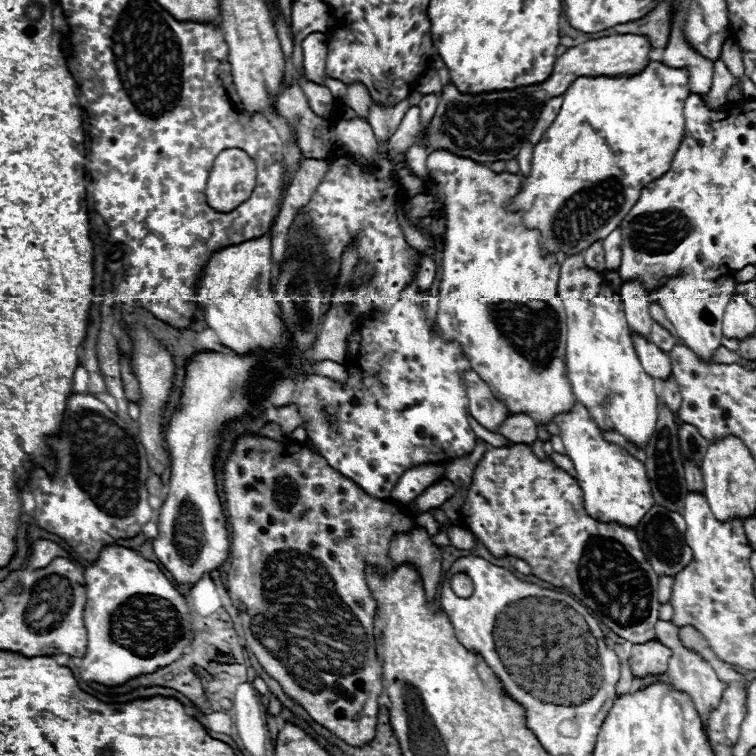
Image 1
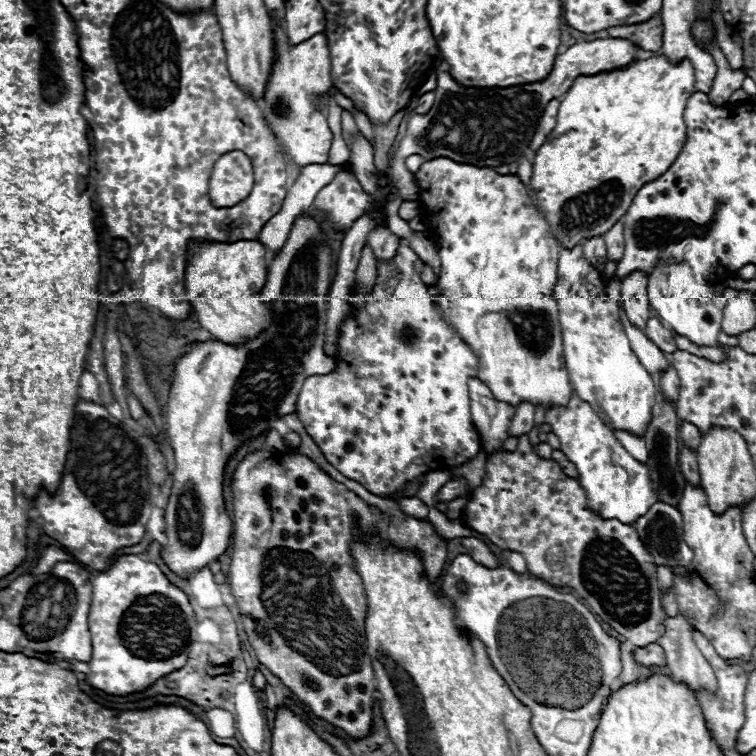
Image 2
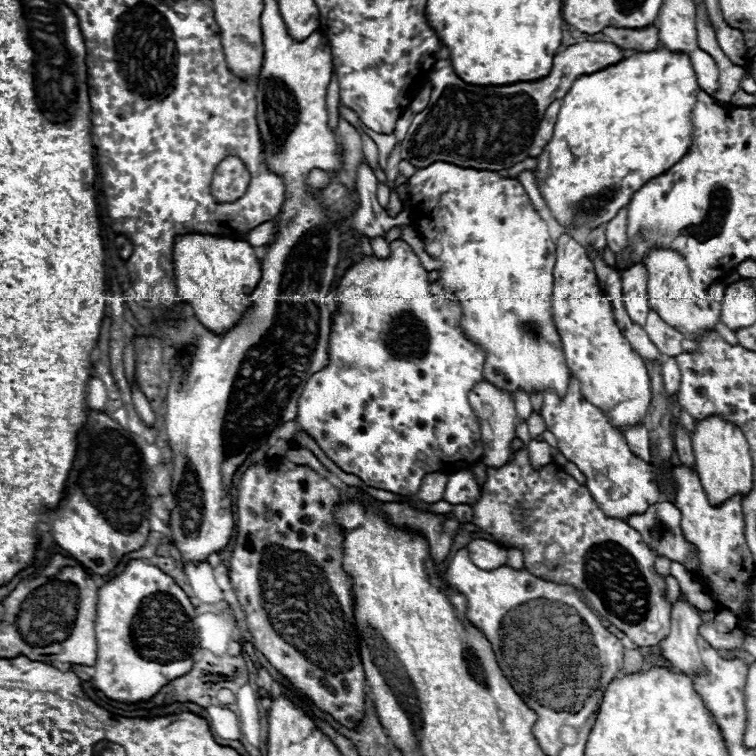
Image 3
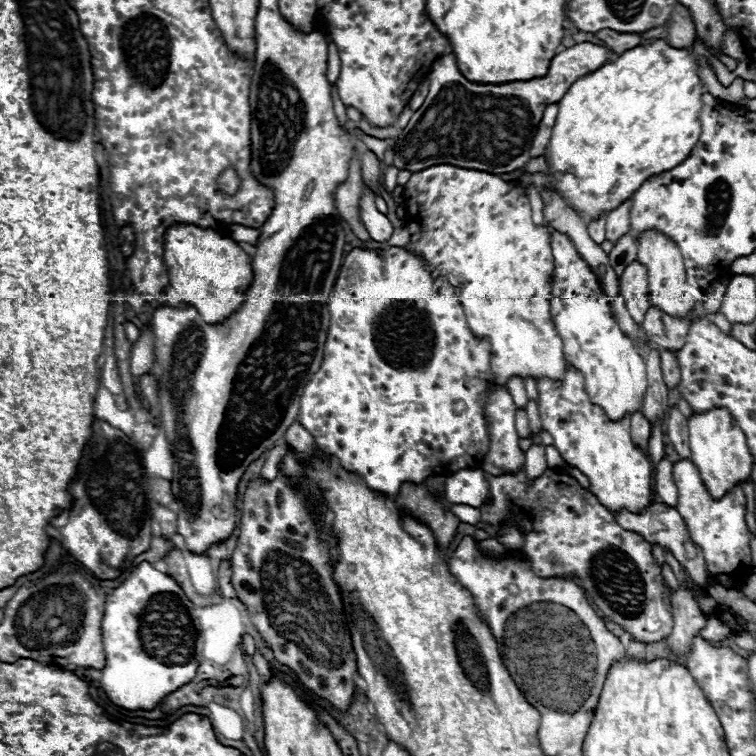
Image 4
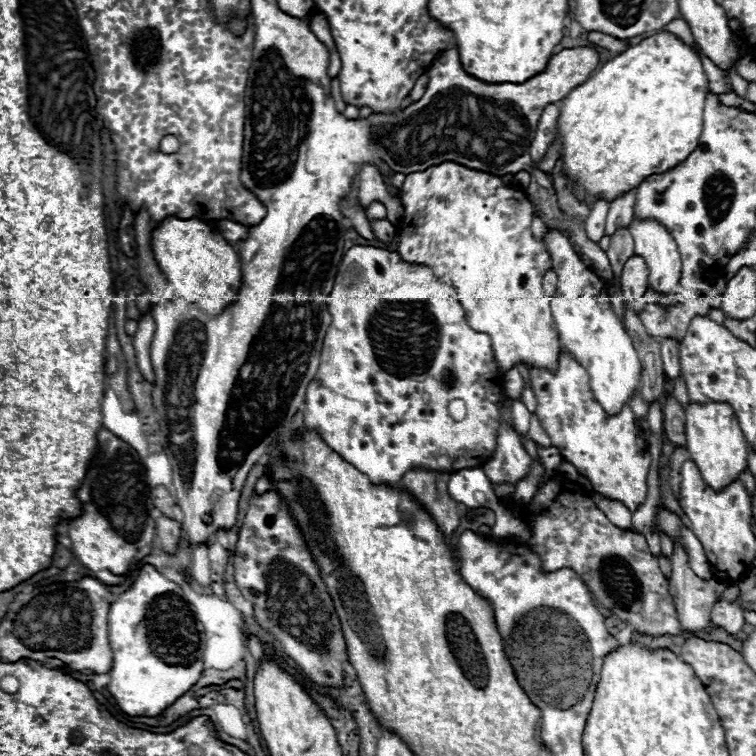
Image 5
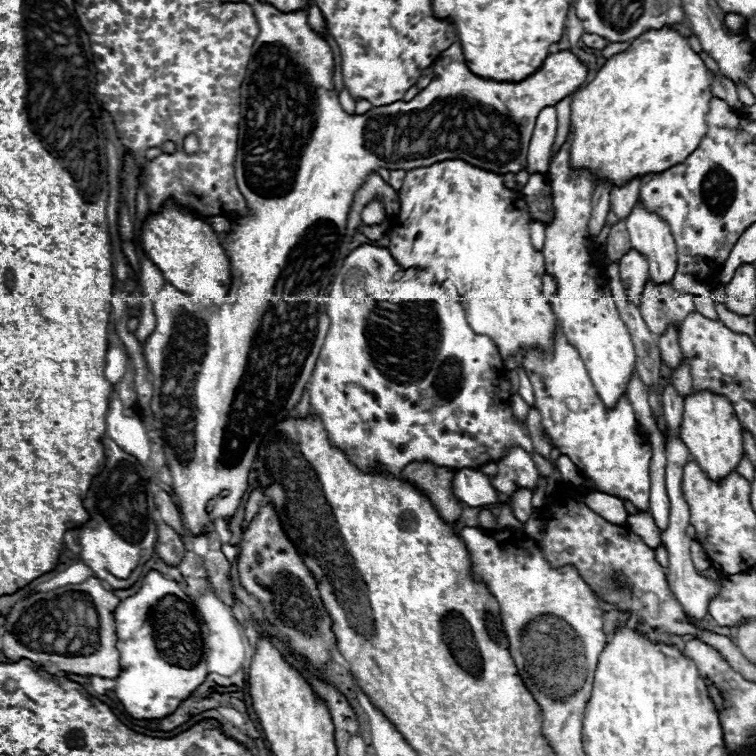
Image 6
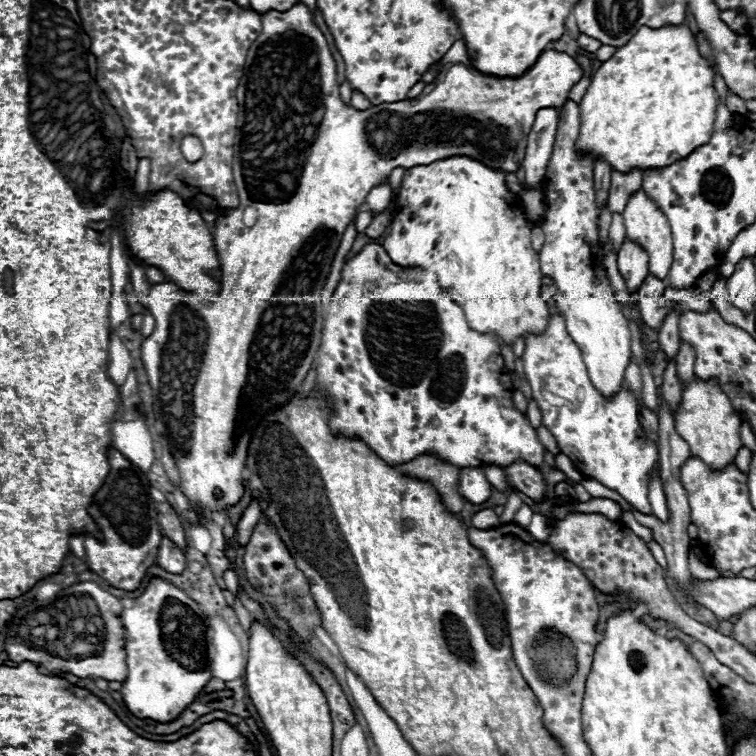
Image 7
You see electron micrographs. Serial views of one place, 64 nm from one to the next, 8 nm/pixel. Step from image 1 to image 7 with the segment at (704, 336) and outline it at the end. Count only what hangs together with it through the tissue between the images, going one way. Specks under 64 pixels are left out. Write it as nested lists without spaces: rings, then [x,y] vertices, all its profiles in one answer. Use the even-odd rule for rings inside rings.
[[[638,190],[626,210],[622,212],[626,234],[630,240],[638,242],[650,258],[650,274],[656,278],[666,278],[672,268],[672,232],[666,216],[658,206],[648,200],[648,196]]]

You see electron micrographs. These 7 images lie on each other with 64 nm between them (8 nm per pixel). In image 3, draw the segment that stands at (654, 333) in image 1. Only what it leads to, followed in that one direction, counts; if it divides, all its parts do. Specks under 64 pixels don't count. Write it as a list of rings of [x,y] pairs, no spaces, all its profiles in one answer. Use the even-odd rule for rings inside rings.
[[[650,310],[646,326],[644,326],[648,338],[658,346],[658,350],[666,356],[676,356],[682,352],[680,342],[686,338],[684,334],[680,334],[678,330],[672,330],[672,326],[668,326],[654,310]]]

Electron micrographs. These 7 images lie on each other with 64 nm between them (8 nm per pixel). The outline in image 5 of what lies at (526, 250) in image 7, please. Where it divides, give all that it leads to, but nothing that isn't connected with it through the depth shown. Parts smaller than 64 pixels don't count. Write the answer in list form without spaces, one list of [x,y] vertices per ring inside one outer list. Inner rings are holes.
[[[444,162],[444,166],[430,166],[428,170],[408,174],[400,188],[400,200],[404,204],[404,220],[402,226],[398,226],[398,254],[406,262],[420,262],[430,268],[440,266],[444,276],[452,282],[452,288],[458,290],[456,294],[464,306],[470,328],[490,336],[500,374],[506,374],[518,364],[556,372],[560,338],[550,312],[550,296],[542,288],[544,274],[552,268],[552,260],[546,242],[538,244],[532,234],[532,204],[526,192],[508,188],[494,174]]]

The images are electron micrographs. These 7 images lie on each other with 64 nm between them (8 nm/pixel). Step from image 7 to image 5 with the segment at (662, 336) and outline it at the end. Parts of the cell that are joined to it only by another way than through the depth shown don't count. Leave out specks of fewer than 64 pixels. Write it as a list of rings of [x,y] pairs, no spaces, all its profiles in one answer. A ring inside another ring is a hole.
[[[668,340],[660,342],[662,350],[662,364],[664,364],[664,374],[668,380],[676,380],[680,376],[680,358],[678,358],[678,344]]]

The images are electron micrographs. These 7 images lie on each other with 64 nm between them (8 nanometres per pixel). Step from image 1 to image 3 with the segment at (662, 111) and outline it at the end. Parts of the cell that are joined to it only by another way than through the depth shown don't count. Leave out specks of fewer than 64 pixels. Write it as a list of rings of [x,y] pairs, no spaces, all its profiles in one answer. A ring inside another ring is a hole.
[[[666,48],[636,52],[614,66],[574,80],[572,88],[562,98],[554,134],[538,156],[538,166],[534,170],[538,190],[566,234],[572,236],[574,230],[588,234],[598,226],[606,226],[630,204],[640,186],[672,168],[688,152],[692,140],[690,110],[698,92],[700,86],[690,58],[686,54],[672,54]]]

